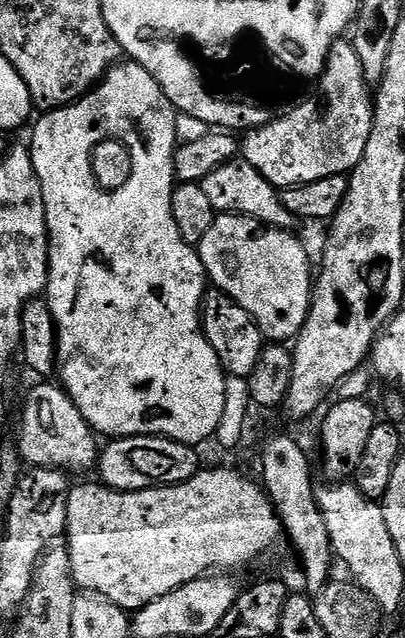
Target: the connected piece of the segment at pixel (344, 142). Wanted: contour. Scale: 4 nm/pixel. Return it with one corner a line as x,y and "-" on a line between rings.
336,40
331,45
331,51
327,54
327,67
324,74
317,79
315,88
312,98
305,99
291,111
288,109
280,113
272,122
256,125
246,131
242,139
242,161
253,164
253,168
257,168
257,172
261,172
261,176
265,176
265,180
269,180
276,188
309,184
313,180
325,180
325,176
350,175
361,156
365,156
365,144
369,144
375,108
372,91
365,80
365,72
361,72
357,48
353,48
350,40

